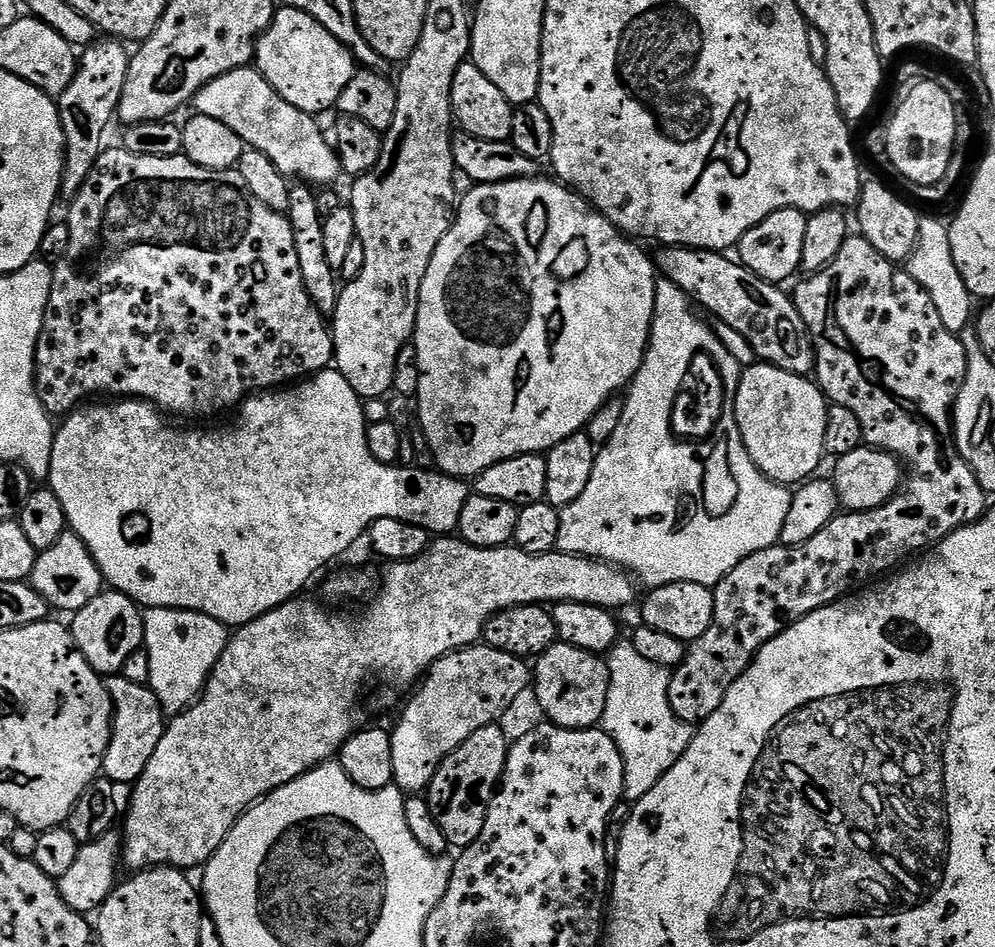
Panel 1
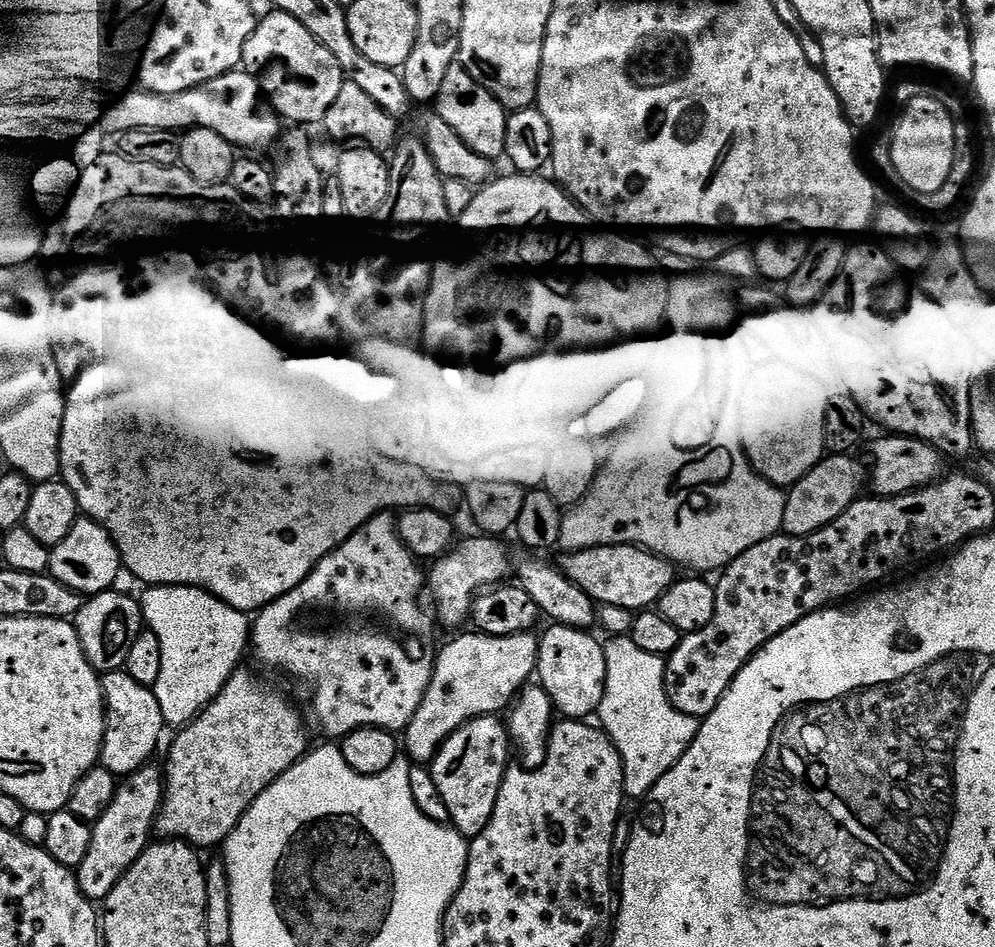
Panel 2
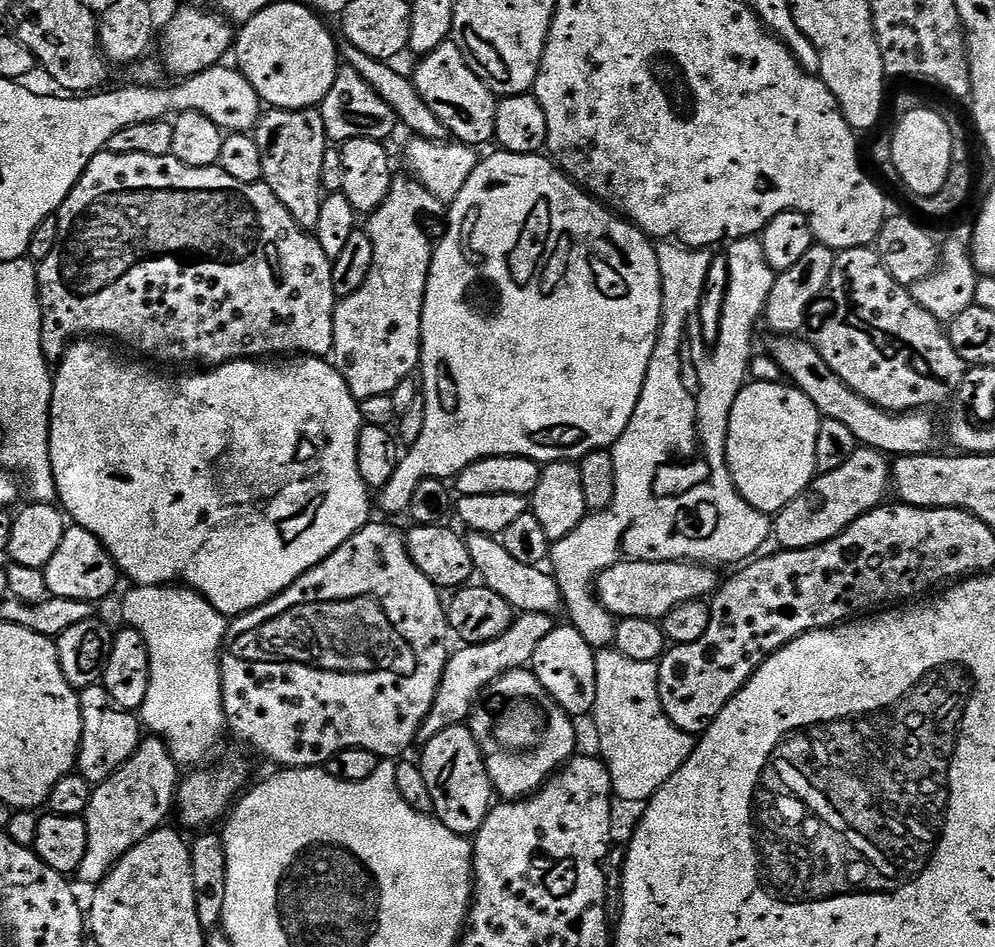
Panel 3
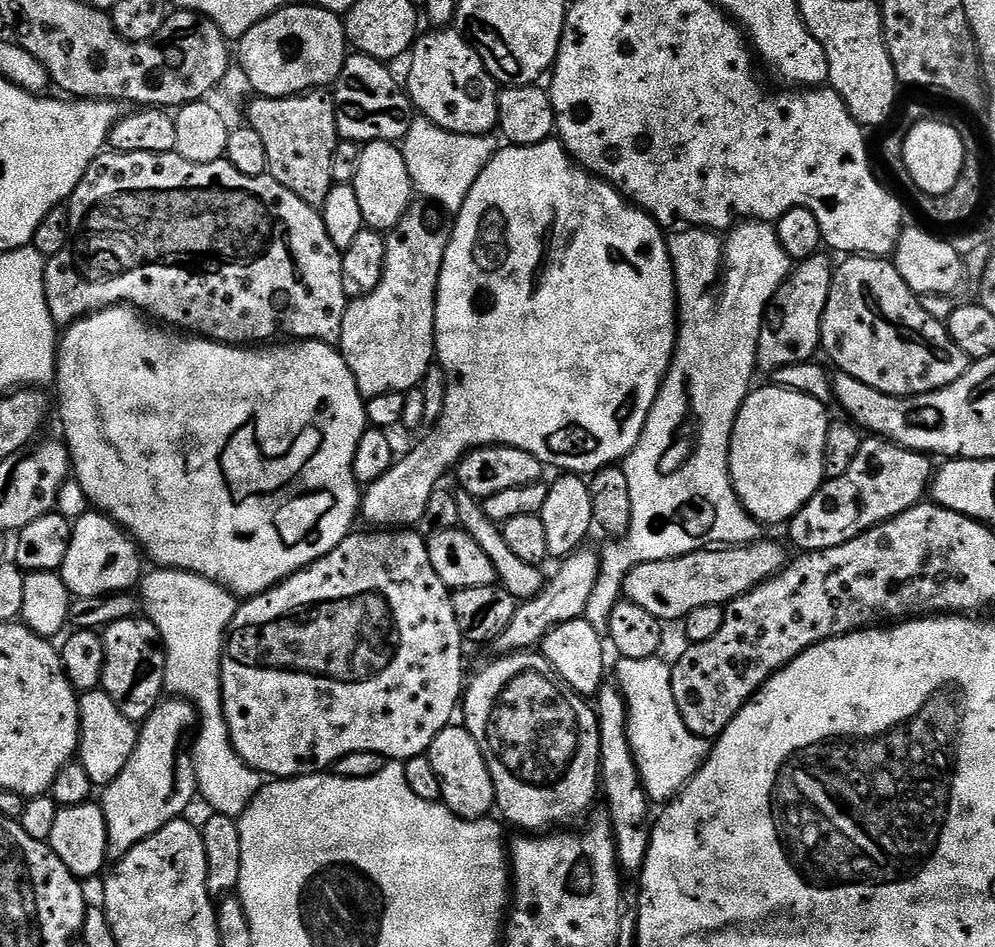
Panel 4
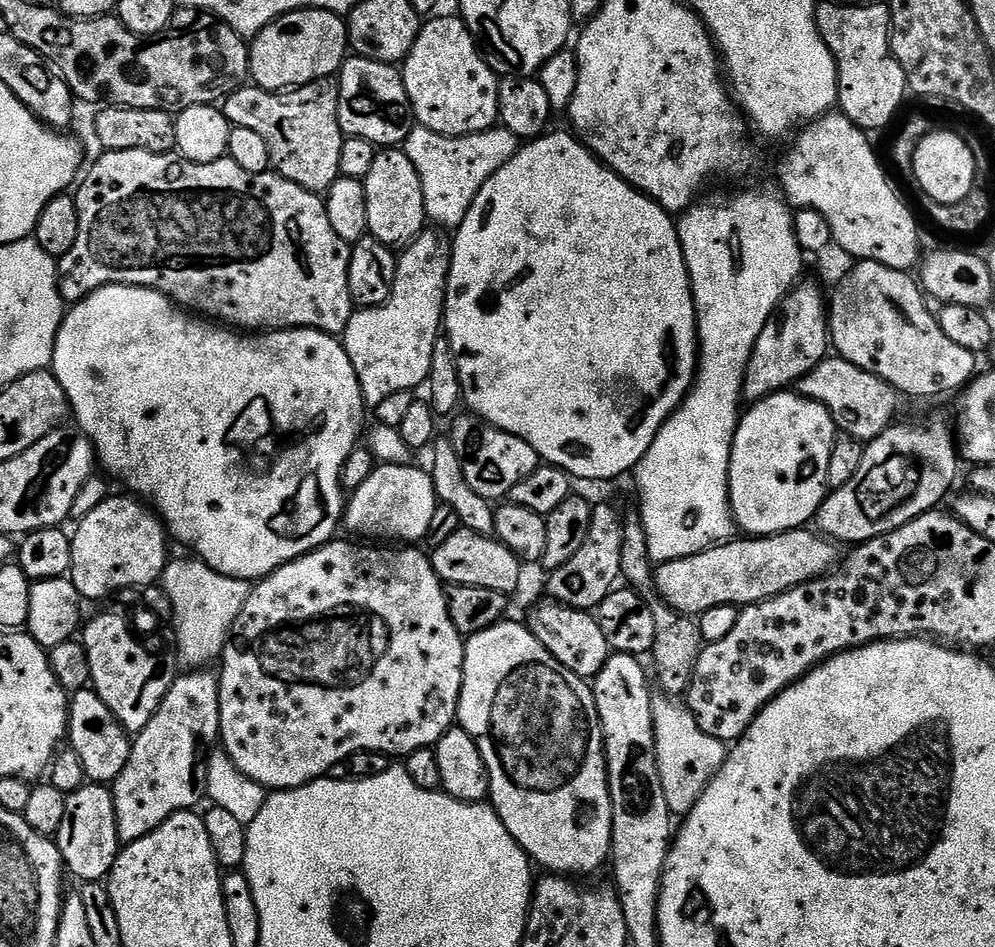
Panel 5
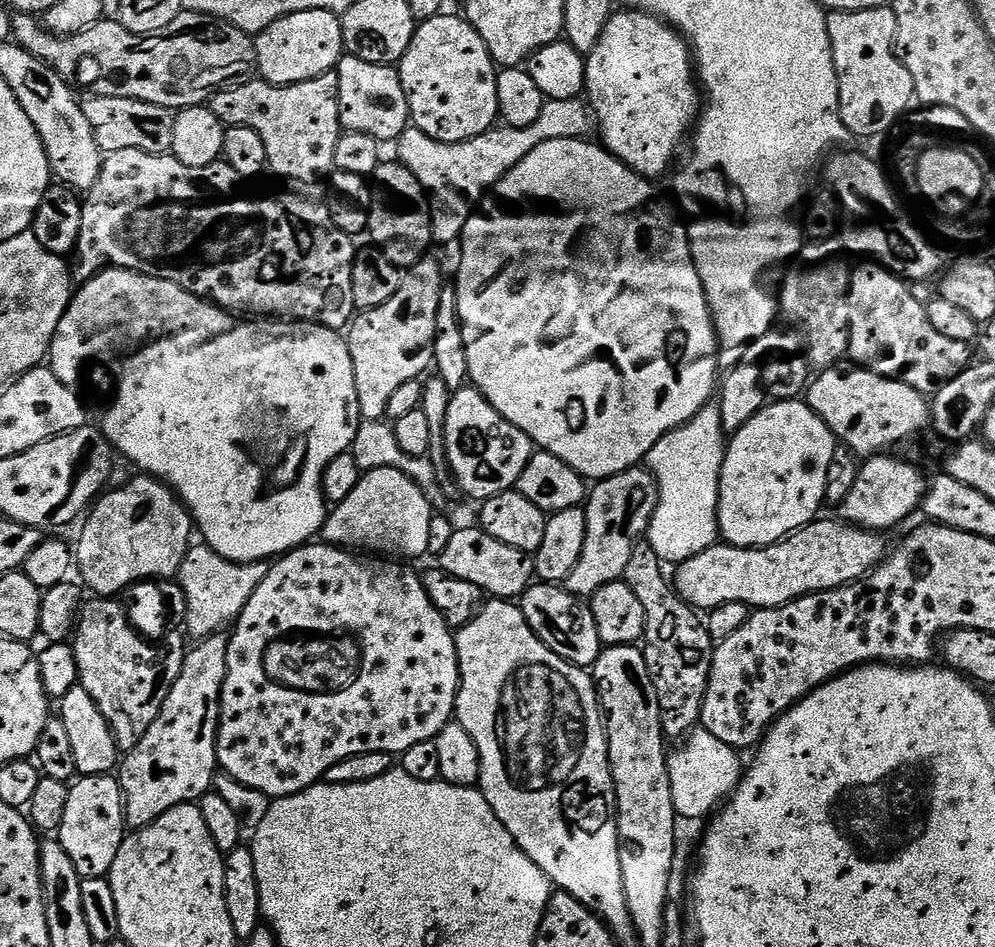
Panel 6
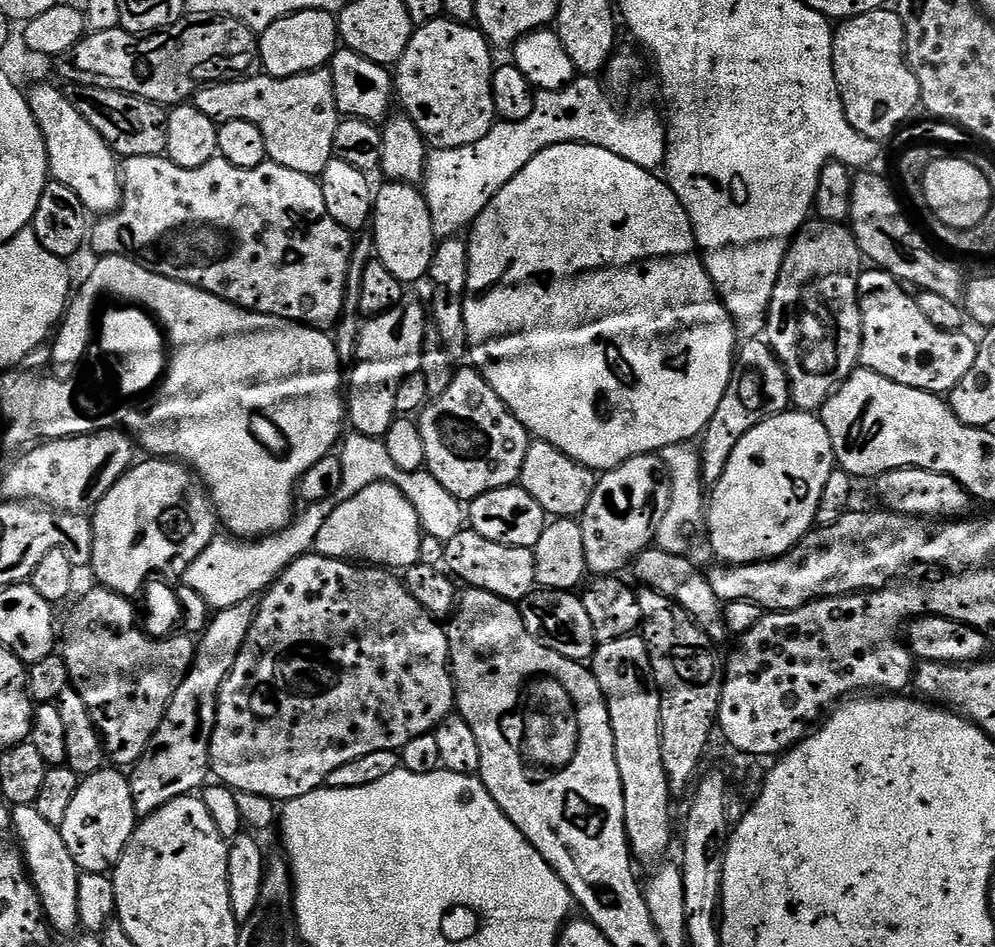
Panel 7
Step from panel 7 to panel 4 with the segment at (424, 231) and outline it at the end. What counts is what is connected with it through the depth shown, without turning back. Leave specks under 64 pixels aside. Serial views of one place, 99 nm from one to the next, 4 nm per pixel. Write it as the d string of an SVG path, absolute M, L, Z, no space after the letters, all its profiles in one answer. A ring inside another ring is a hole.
M369 140L361 147L357 176L353 178L351 186L354 194L358 194L358 206L362 209L365 225L381 234L387 234L392 231L394 226L398 226L398 222L402 222L406 210L414 203L414 189L410 170L406 170L406 158L403 151L391 140Z

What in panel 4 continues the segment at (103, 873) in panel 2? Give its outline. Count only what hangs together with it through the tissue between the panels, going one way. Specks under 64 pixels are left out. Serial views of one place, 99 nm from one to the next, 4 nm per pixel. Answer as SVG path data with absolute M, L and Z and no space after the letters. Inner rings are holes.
M164 698L156 705L147 720L139 725L134 754L130 754L130 762L126 762L126 766L122 766L122 774L118 774L118 778L114 778L114 782L110 782L103 789L102 807L108 831L108 855L113 861L122 859L131 848L138 846L138 842L142 842L147 836L158 834L158 830L162 830L162 826L166 826L171 820L181 819L185 815L184 811L191 806L192 799L194 801L197 799L196 775L189 736L197 724L196 709L188 701Z

